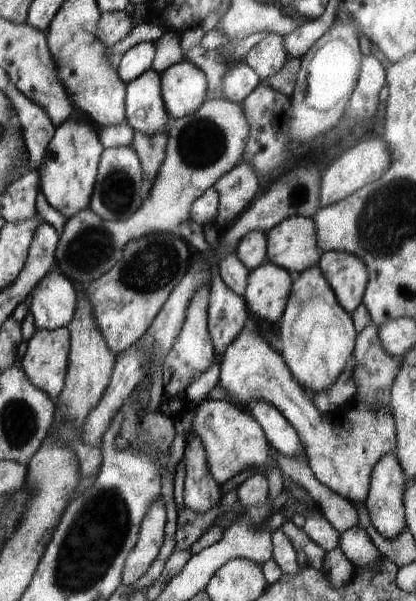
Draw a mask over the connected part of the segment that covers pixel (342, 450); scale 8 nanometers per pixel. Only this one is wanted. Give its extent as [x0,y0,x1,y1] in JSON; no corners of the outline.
[218,326,396,505]

